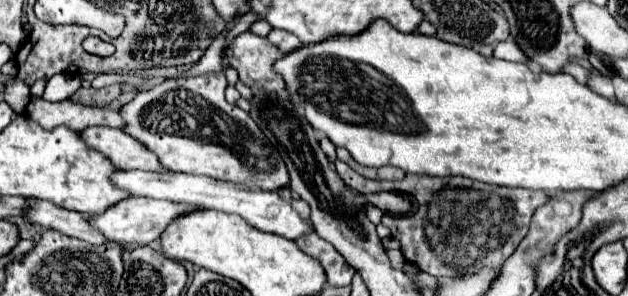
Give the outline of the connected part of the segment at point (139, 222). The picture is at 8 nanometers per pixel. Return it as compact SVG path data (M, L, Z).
M129 197L119 201L117 205L109 207L103 215L93 215L91 217L91 225L95 225L95 229L99 229L107 239L119 243L119 245L151 245L155 241L159 241L163 229L167 229L167 225L171 225L171 221L175 221L175 217L187 215L195 209L203 209L203 207L195 207L195 205L183 205L183 203L173 203L173 201L159 201L159 199L149 199L149 197Z

